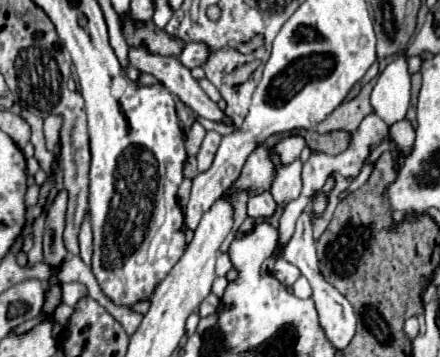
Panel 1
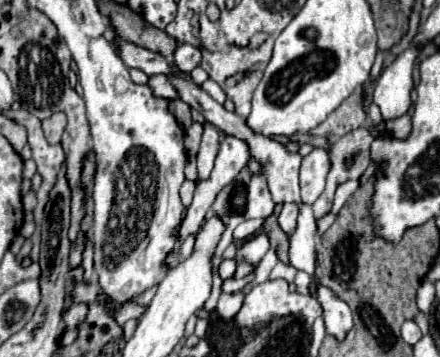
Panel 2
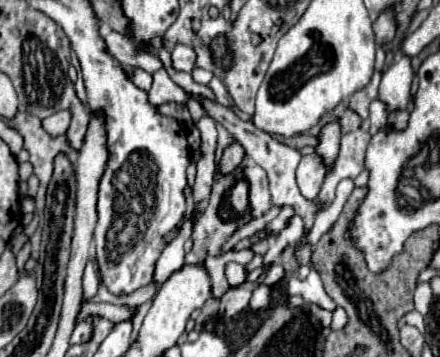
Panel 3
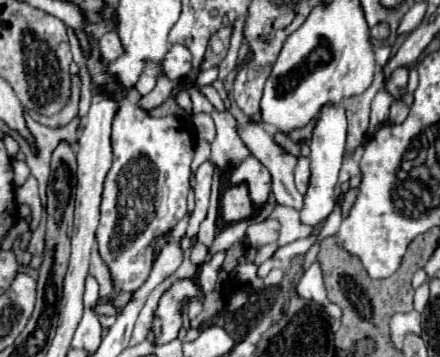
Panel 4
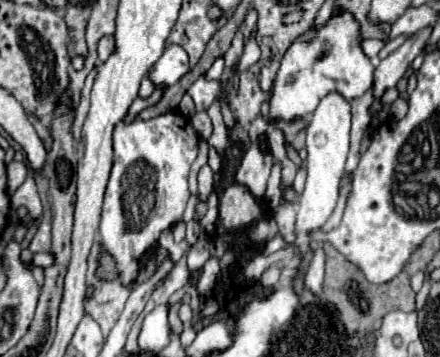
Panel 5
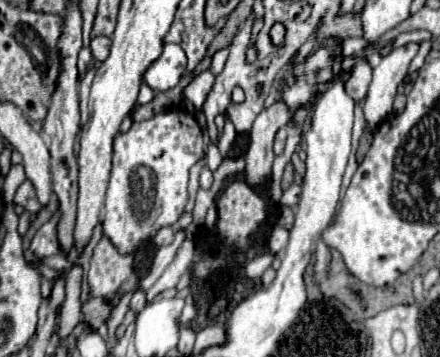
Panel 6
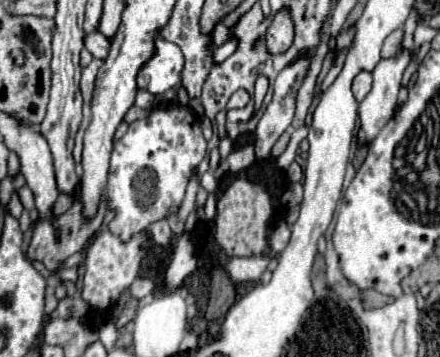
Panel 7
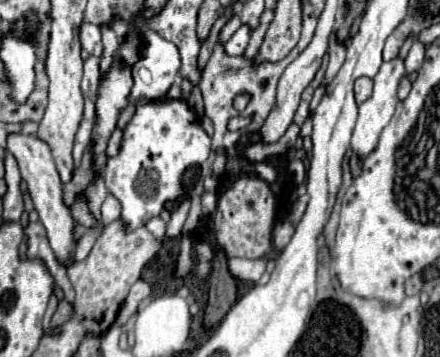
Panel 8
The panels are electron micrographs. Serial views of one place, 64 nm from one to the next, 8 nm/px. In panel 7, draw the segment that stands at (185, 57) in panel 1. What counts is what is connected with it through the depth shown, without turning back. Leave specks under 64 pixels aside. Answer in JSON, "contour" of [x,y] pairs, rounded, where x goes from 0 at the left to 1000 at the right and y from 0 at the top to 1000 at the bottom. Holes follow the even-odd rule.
{"contour":[[[364,101],[350,106],[350,134],[355,140],[345,162],[318,190],[309,230],[314,252],[332,252],[350,269],[364,269],[400,241],[418,185],[418,157],[400,123]]]}

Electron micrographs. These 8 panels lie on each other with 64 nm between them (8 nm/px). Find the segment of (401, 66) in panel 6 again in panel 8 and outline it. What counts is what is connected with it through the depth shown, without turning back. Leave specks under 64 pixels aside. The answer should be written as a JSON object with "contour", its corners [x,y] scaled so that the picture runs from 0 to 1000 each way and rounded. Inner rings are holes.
{"contour":[[[895,162],[886,174],[873,174],[864,202],[850,213],[850,258],[845,269],[823,286],[814,297],[814,342],[809,342],[809,359],[805,359],[805,375],[800,375],[800,398],[795,398],[795,420],[818,437],[823,448],[855,420],[859,409],[859,387],[868,375],[868,364],[882,353],[891,319],[895,319],[895,303],[905,291],[905,275],[900,275],[900,252],[905,252],[905,230],[918,207],[918,174],[909,162]]]}

